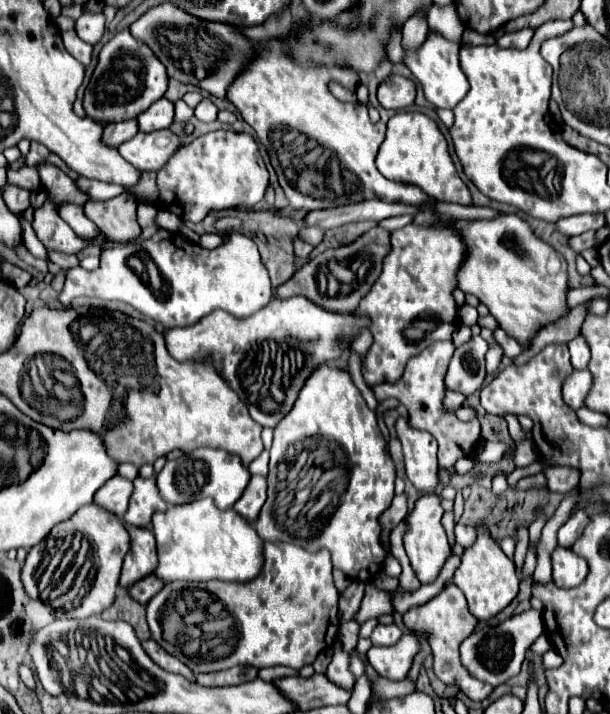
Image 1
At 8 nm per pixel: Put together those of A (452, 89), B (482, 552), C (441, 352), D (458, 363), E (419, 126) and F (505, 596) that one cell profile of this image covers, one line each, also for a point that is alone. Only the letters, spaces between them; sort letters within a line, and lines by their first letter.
A
B F
C
D
E

